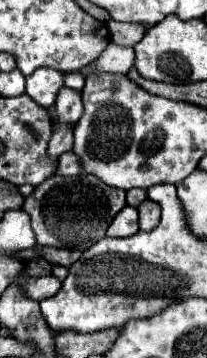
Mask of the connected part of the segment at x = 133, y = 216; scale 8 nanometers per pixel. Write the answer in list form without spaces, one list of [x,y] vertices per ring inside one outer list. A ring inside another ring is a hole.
[[[124,206],[108,228],[108,236],[134,236],[138,232],[138,208]]]

